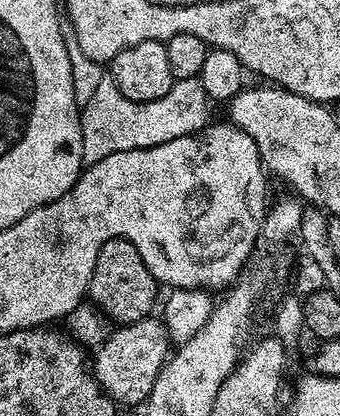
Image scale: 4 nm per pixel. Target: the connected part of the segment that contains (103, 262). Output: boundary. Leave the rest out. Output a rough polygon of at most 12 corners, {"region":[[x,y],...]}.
{"region":[[126,239],[106,242],[87,299],[117,325],[153,315],[158,281]]}

